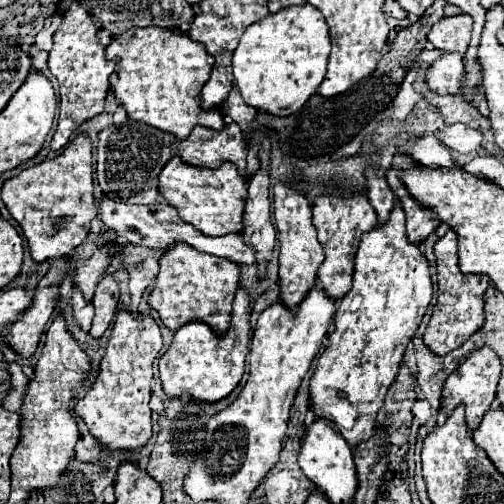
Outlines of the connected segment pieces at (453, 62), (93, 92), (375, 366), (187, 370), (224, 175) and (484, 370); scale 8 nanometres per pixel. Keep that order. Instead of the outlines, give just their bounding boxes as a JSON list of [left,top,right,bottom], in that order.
[[427,53,465,95],[49,1,117,151],[311,199,433,447],[159,287,251,401],[159,157,247,235],[441,347,501,431]]

